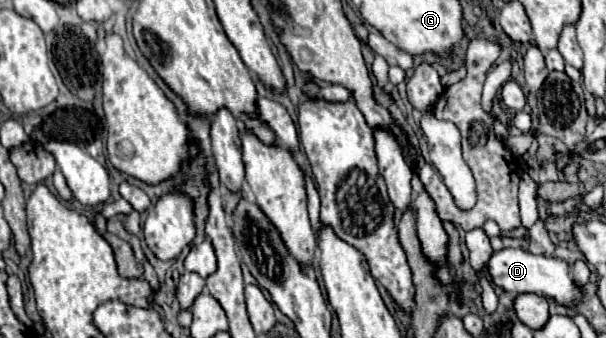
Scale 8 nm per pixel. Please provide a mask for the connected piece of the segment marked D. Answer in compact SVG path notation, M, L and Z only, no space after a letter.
M502 248L502 250L490 254L490 260L486 262L486 270L488 270L488 276L494 286L498 286L504 292L510 292L514 296L532 292L542 298L556 300L558 304L568 304L568 306L574 306L580 300L580 288L572 282L568 264L558 258L536 256L536 254L532 254L528 250L520 250L520 248Z

